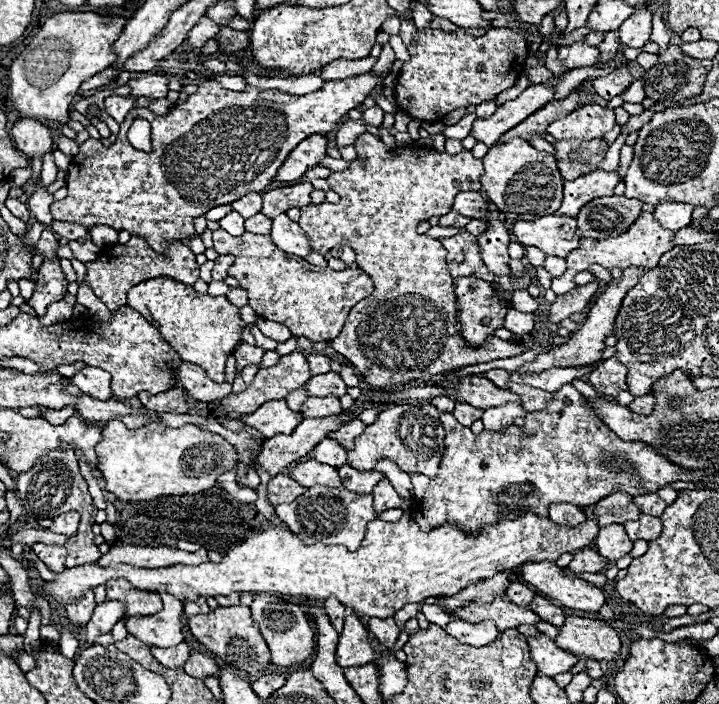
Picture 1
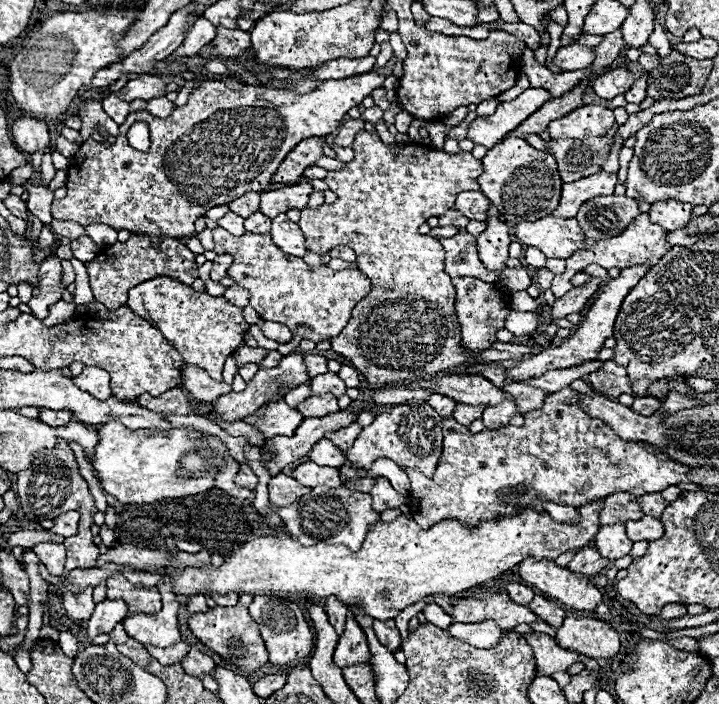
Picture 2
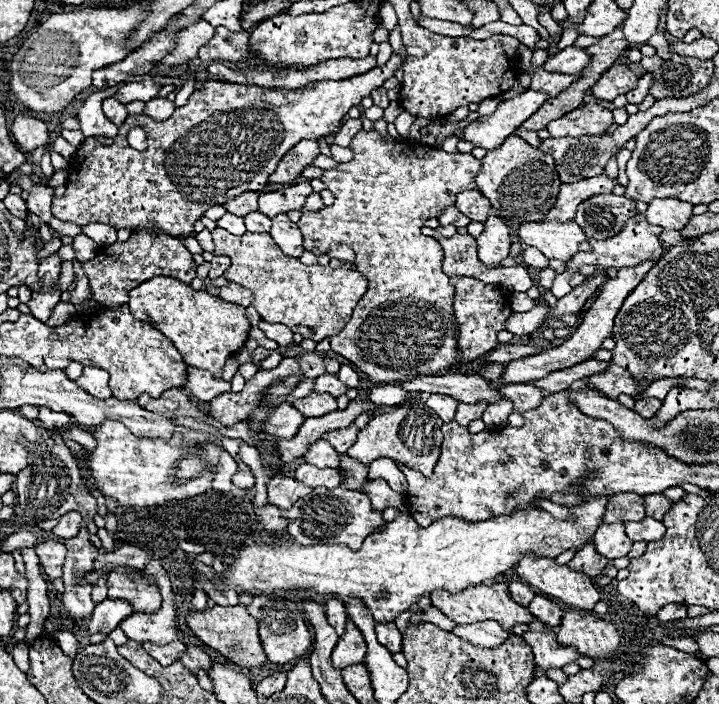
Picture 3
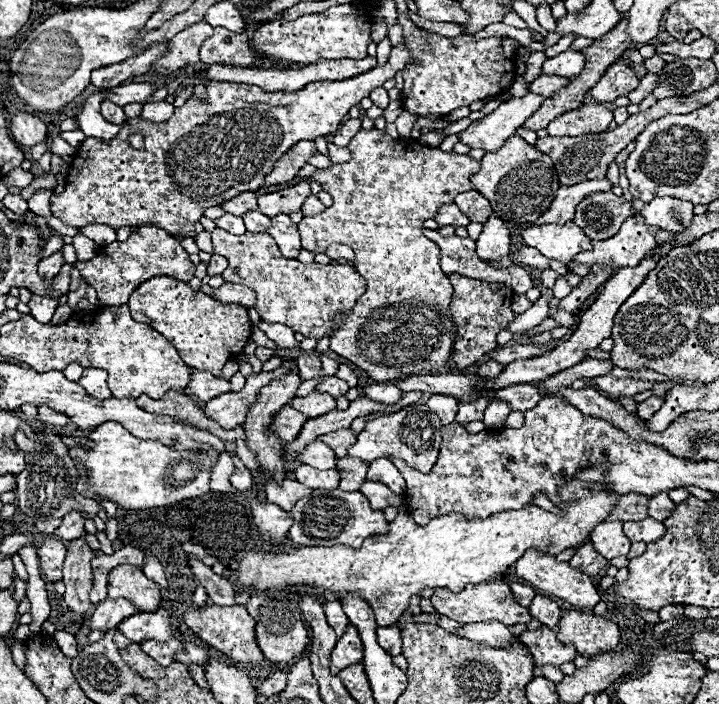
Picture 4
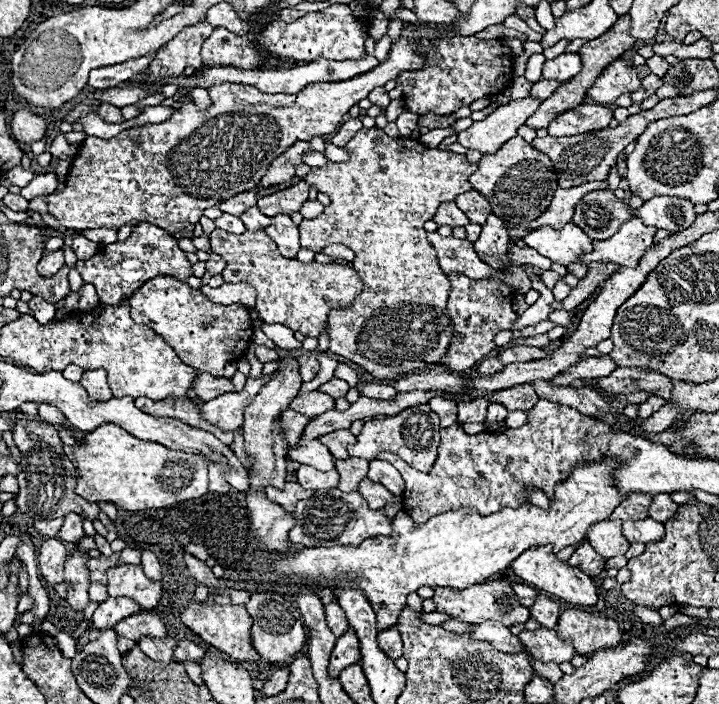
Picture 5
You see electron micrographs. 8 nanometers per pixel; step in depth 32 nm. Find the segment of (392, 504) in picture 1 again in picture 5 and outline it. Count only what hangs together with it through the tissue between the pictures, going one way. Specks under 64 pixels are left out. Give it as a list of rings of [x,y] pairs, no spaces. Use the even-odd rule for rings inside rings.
[[[364,478],[364,480],[360,482],[358,492],[364,496],[364,500],[368,502],[368,506],[370,506],[372,510],[380,510],[380,508],[384,508],[386,504],[402,504],[402,496],[394,496],[394,494],[388,492],[382,484],[370,482],[368,478]]]

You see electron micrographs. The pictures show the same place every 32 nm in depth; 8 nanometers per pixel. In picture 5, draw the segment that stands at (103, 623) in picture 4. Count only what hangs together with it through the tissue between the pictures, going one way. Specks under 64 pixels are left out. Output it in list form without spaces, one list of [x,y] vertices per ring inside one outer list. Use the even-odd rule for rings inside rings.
[[[108,598],[98,604],[94,616],[92,616],[92,628],[104,630],[104,628],[114,628],[120,620],[142,612],[138,604],[130,598]]]

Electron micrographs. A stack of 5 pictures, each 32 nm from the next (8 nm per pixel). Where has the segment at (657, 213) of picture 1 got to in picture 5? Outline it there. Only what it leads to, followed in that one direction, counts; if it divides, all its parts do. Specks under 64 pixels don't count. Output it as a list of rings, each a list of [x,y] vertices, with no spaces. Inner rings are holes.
[[[654,196],[652,200],[644,202],[640,210],[636,210],[636,216],[640,216],[648,226],[656,226],[668,232],[682,232],[696,218],[694,204],[674,196]]]

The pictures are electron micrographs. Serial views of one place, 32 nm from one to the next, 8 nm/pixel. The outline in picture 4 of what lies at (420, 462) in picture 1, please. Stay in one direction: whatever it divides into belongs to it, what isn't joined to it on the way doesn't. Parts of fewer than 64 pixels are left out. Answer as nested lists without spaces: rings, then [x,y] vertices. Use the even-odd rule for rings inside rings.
[[[410,404],[408,408],[402,408],[400,412],[382,414],[378,418],[368,420],[366,428],[358,434],[356,444],[348,448],[348,456],[360,458],[366,464],[382,456],[394,456],[404,460],[412,468],[424,474],[430,474],[432,466],[438,460],[438,446],[442,442],[440,428],[442,428],[440,418],[426,404]]]

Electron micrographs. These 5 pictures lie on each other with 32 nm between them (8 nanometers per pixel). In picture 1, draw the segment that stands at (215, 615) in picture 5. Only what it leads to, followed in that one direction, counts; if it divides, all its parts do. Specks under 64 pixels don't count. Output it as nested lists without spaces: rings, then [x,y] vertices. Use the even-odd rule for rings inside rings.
[[[218,606],[210,614],[198,614],[190,618],[190,632],[194,638],[212,654],[216,654],[220,660],[230,664],[232,668],[246,672],[246,674],[258,674],[268,668],[270,664],[270,652],[268,646],[262,640],[260,628],[256,620],[252,618],[252,612],[248,606]]]

